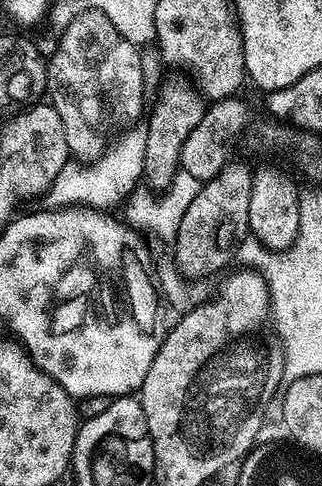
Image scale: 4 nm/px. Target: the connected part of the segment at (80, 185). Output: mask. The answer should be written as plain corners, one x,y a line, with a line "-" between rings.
133,128
97,161
90,164
80,164
75,160
66,162
47,191
47,197
54,202
52,205
57,208
88,208
96,212
109,212
112,206
120,207
142,181
147,136
145,128

